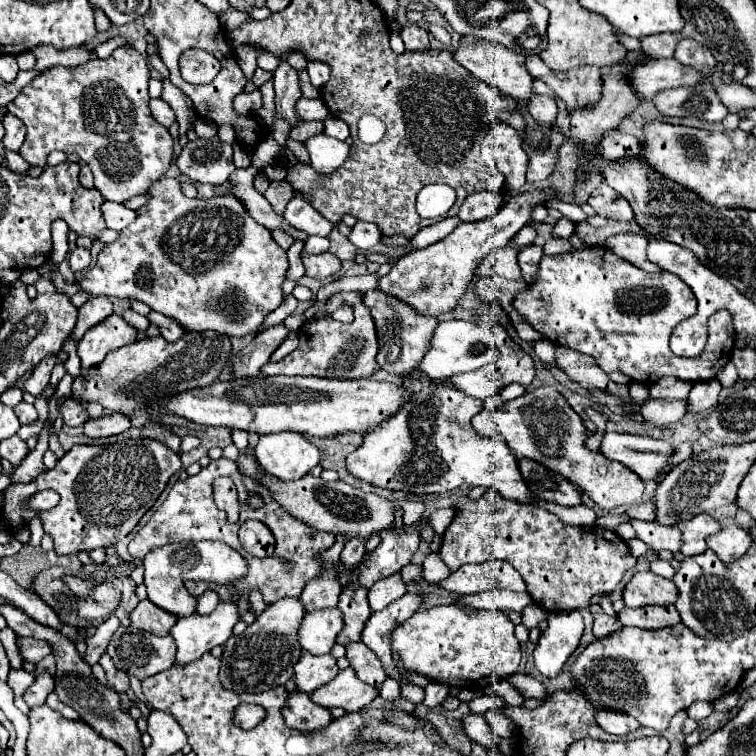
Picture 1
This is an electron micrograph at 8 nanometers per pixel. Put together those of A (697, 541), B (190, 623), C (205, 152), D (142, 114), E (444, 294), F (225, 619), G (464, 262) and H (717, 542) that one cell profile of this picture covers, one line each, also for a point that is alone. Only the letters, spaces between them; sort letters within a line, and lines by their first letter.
A
B F
C
D
E G
H

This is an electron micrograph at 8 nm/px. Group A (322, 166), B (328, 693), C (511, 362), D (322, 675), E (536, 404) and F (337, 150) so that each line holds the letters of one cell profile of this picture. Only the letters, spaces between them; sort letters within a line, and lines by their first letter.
A F
B
C
D
E

